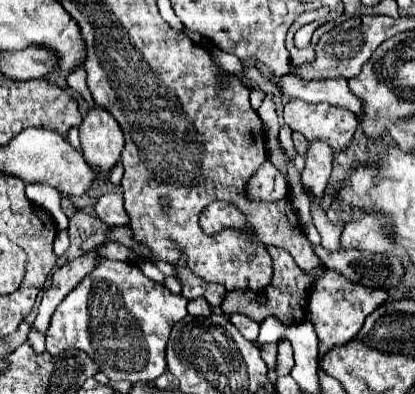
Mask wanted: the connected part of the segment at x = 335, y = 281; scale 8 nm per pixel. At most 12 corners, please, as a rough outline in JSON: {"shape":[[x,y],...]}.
{"shape":[[329,269],[309,297],[319,355],[351,341],[387,293]]}

